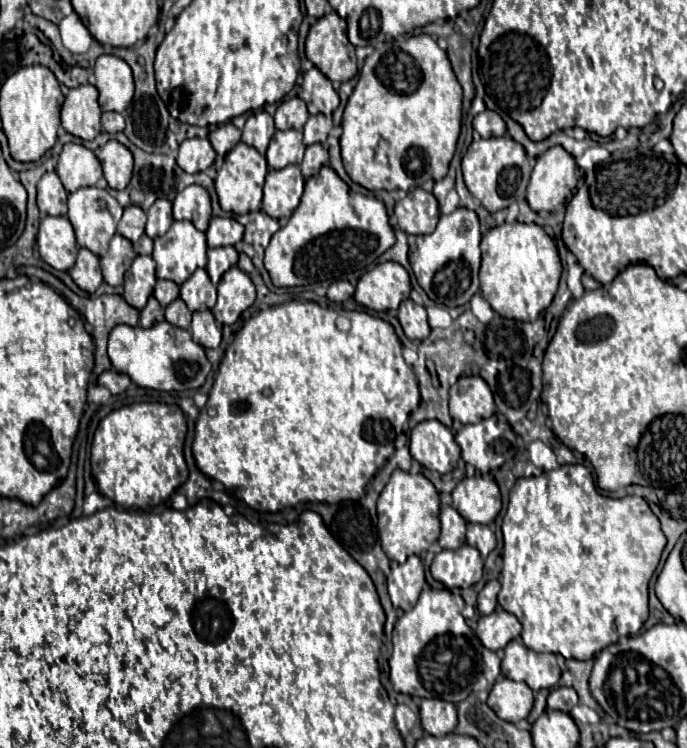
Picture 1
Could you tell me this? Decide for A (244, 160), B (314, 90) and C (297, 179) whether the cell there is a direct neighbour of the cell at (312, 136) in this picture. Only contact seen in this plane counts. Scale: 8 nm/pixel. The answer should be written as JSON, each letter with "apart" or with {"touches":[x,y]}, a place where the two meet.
{"A":"apart","B":{"touches":[321,113]},"C":"apart"}

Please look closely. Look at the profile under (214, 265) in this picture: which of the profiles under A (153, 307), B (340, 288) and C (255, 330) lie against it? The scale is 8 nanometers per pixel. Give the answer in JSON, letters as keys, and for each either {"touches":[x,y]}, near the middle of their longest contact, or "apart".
{"A":"apart","B":"apart","C":"apart"}

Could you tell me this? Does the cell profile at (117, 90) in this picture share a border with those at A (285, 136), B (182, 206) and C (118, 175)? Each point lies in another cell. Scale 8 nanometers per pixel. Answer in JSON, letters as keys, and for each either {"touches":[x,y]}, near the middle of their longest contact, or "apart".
{"A":"apart","B":"apart","C":"apart"}

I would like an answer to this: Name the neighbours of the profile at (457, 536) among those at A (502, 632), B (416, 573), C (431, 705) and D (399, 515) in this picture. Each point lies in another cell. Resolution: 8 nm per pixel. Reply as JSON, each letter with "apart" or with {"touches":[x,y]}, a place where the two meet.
{"A":"apart","B":"apart","C":"apart","D":{"touches":[440,525]}}

